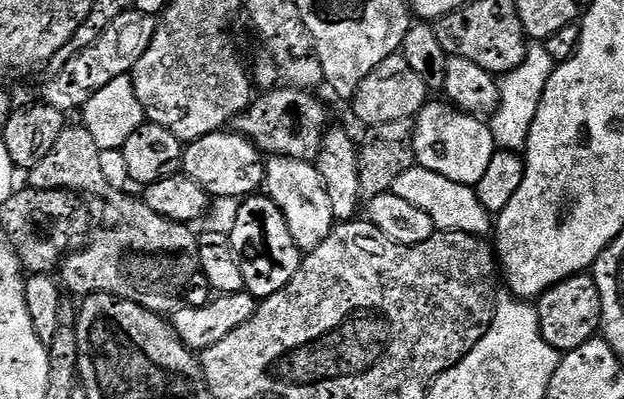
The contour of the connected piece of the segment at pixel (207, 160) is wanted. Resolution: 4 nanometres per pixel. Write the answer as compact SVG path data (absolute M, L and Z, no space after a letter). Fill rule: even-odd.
M232 131L215 132L189 142L183 148L180 165L183 174L198 181L214 197L250 197L263 188L267 175L263 154L243 135Z

